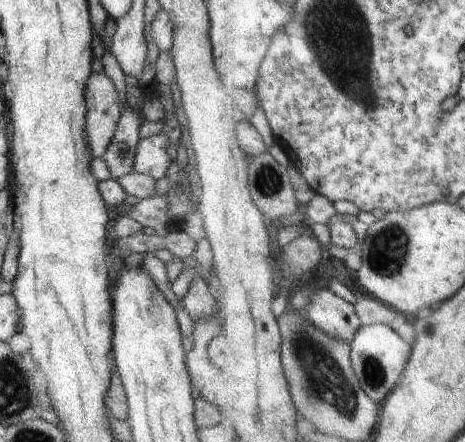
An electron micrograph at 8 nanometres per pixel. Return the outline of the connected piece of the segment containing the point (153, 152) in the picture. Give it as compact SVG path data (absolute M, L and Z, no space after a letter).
M163 132L141 139L134 158L134 172L147 175L155 182L163 178L171 161L167 154L169 143Z

